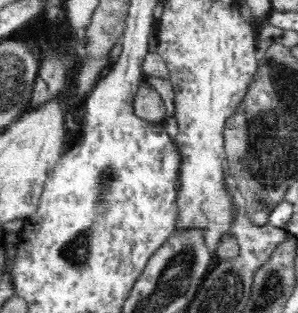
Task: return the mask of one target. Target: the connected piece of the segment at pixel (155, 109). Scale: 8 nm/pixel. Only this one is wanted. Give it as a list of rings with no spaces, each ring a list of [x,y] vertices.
[[[145,79],[138,87],[135,101],[135,113],[142,119],[161,127],[166,116],[166,107],[160,94]]]

